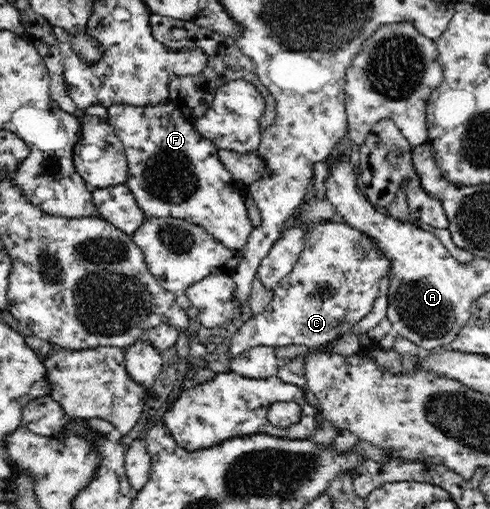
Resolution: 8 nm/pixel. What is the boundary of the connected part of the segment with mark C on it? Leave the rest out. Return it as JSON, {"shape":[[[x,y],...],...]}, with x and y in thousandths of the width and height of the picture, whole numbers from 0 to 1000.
{"shape":[[[678,434],[633,444],[622,464],[622,483],[612,497],[610,513],[600,521],[598,532],[576,544],[567,562],[555,568],[557,585],[549,597],[533,613],[516,615],[510,629],[471,660],[467,695],[473,703],[516,680],[618,676],[631,688],[663,682],[676,670],[694,666],[720,639],[737,631],[737,625],[757,613],[761,593],[773,582],[773,554],[782,542],[794,538],[800,525],[800,511],[773,485],[773,477],[739,452],[706,438],[690,440]]]}

